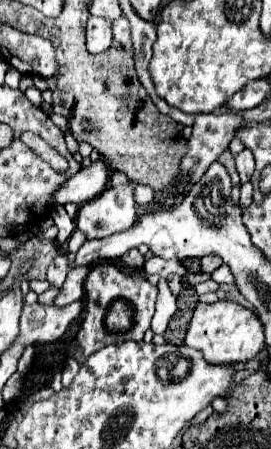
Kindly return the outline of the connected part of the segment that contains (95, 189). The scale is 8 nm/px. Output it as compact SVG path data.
M97 160L89 168L81 168L55 192L55 204L75 202L81 206L97 198L109 186L109 178L111 178L109 166L103 160Z

